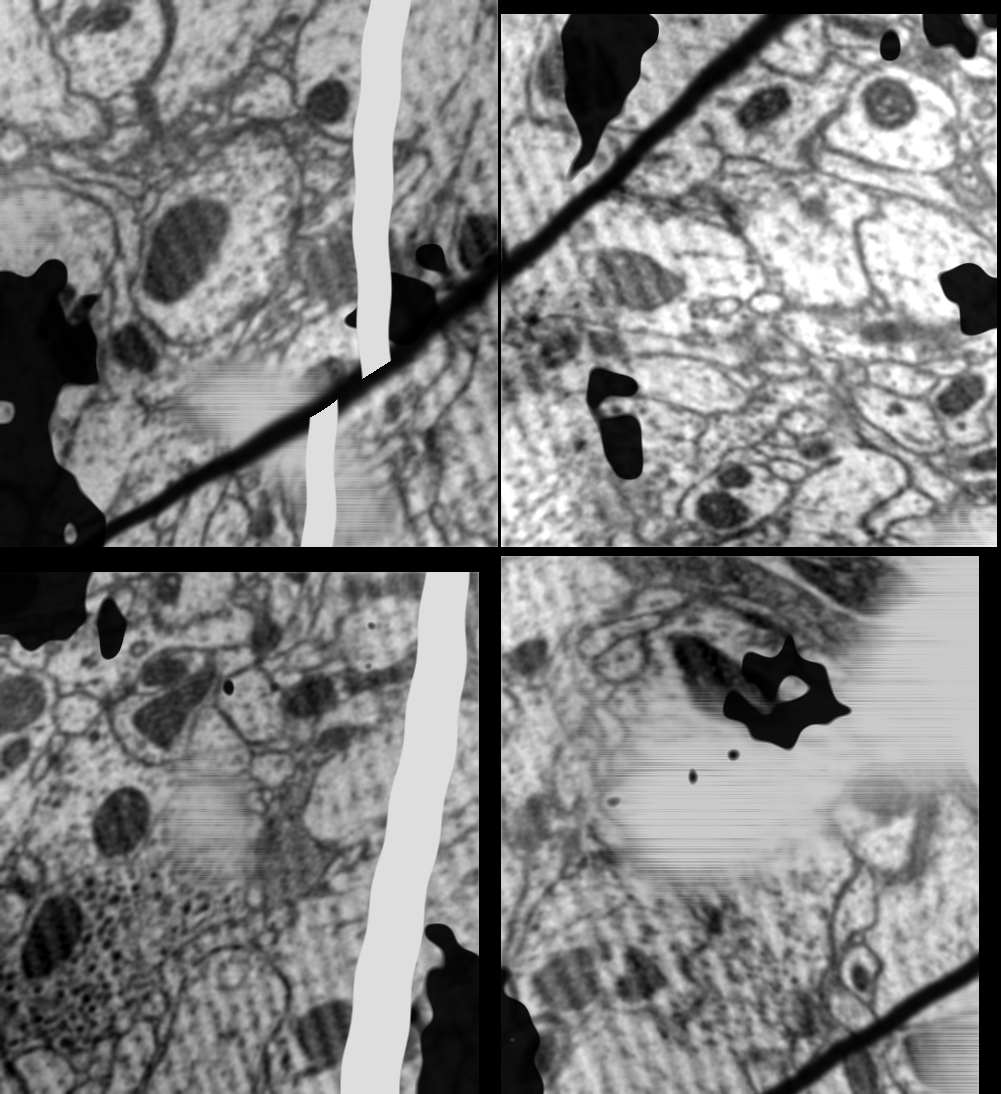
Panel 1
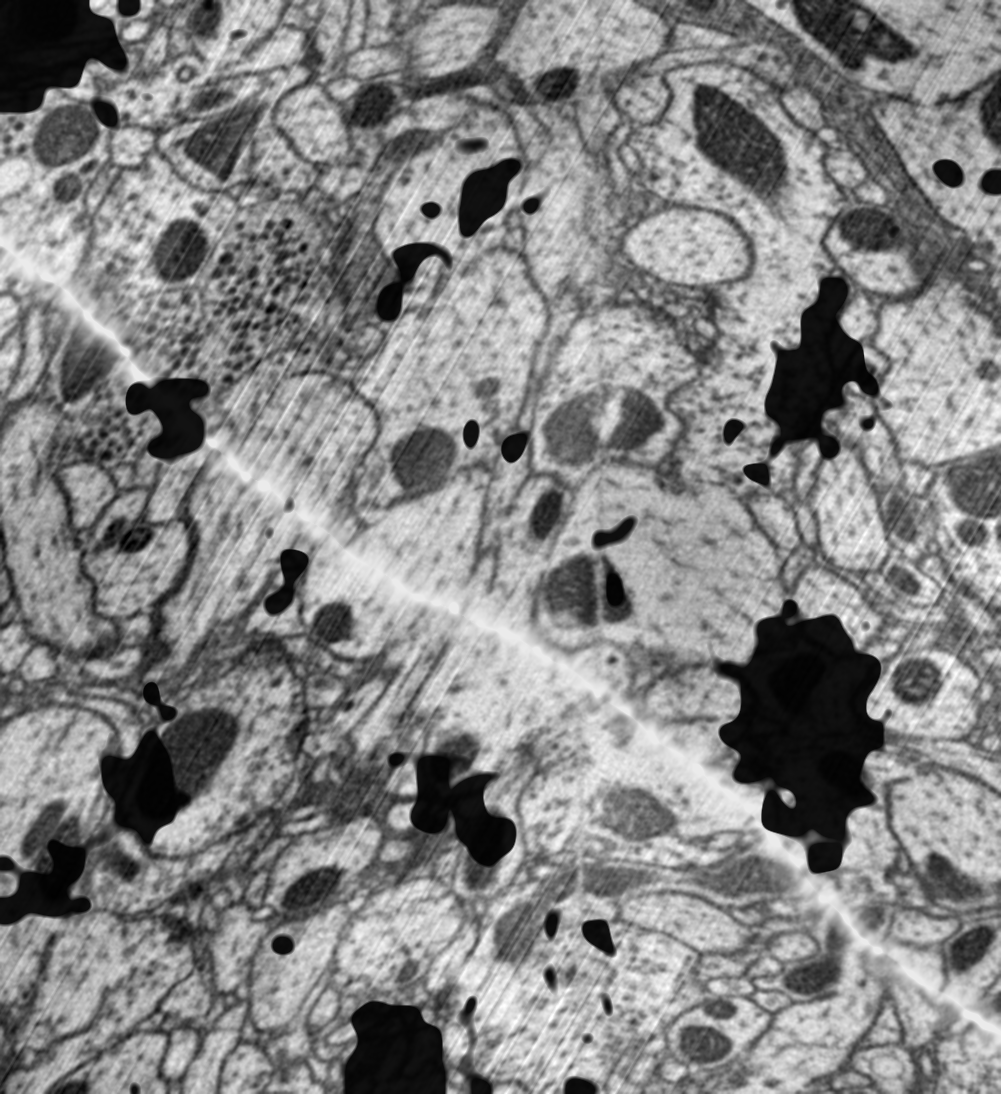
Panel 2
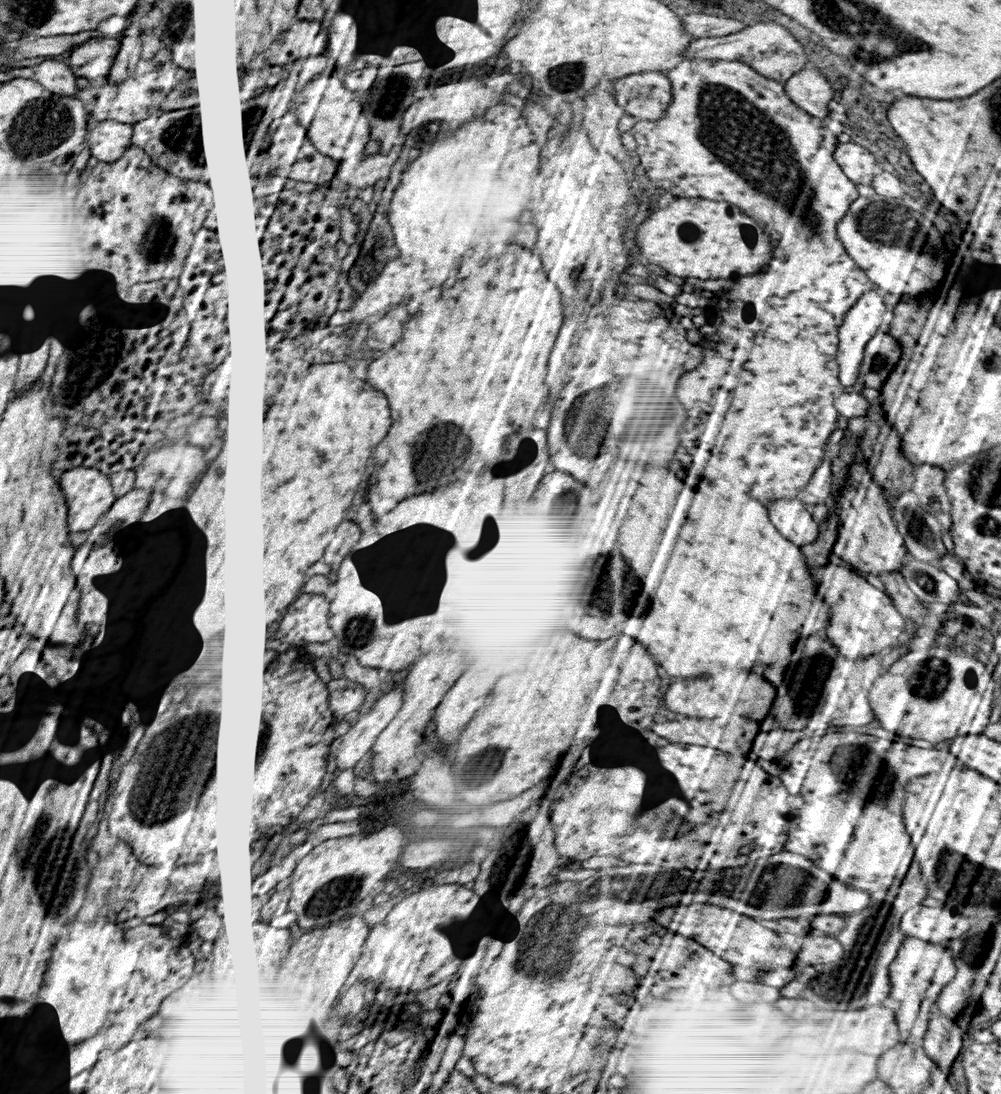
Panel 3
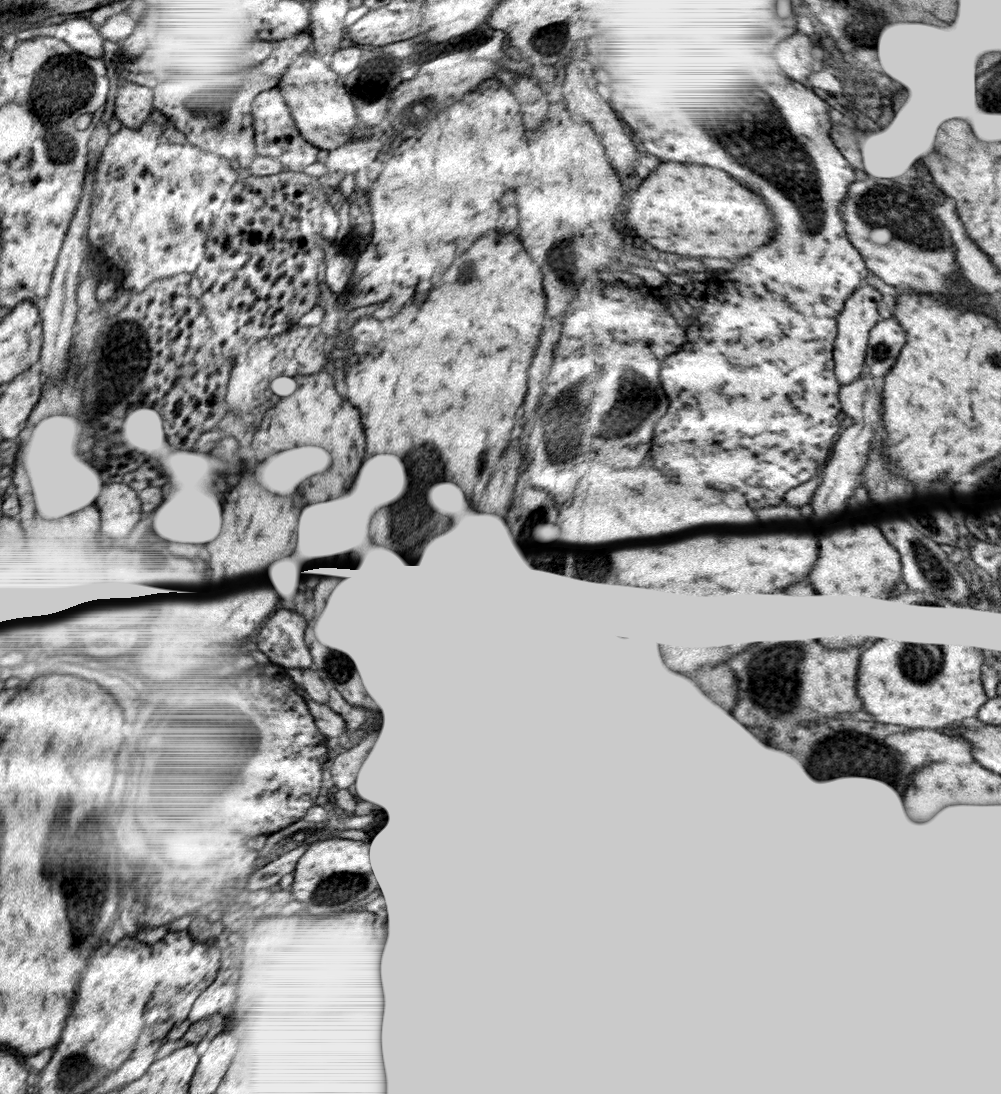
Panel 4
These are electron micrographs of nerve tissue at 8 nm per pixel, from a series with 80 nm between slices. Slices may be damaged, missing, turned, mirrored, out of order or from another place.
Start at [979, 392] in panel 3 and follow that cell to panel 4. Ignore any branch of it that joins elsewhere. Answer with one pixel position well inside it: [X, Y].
[963, 391]

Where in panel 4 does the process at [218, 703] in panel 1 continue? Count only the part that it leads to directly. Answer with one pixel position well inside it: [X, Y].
[320, 110]

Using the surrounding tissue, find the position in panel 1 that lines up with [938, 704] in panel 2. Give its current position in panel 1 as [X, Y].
[914, 136]

